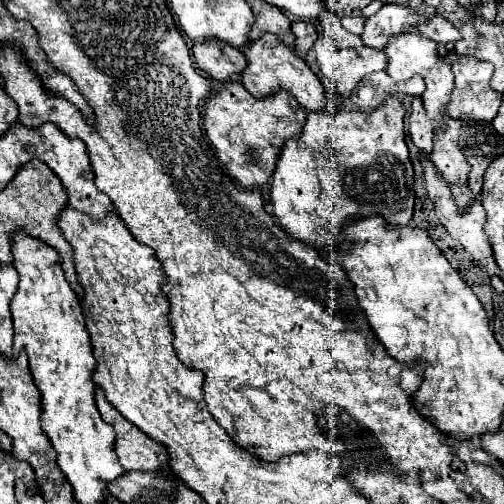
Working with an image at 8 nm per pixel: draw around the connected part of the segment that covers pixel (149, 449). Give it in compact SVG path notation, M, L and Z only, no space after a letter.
M97 388L97 392L95 392L95 402L101 412L101 418L115 428L115 434L117 434L115 452L119 456L121 466L127 472L129 470L165 472L165 468L169 468L167 450L161 444L147 438L147 434L143 436L143 432L139 428L135 428L131 422L127 422L127 418L123 418L115 410L115 406L111 402L107 402L101 388Z

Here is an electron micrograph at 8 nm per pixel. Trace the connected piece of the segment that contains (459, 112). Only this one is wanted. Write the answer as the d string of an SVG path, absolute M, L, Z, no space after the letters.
M455 52L447 54L447 62L451 64L453 72L455 72L455 84L457 88L451 94L451 102L449 102L449 116L453 120L461 120L461 118L469 118L469 120L483 120L483 122L491 122L497 116L497 110L501 106L503 96L499 96L499 92L495 92L489 86L489 80L493 76L493 66L477 60L473 56L459 56Z

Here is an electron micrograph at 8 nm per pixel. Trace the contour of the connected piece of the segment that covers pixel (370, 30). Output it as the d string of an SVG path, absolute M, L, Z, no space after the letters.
M387 4L375 16L367 18L361 40L369 48L383 50L389 44L391 36L405 34L405 32L415 32L417 26L421 26L425 22L429 22L429 20L425 20L423 16L411 12L405 6Z

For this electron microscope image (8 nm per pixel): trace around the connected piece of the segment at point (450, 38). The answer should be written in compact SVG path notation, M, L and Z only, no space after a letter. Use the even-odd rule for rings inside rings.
M443 16L433 18L433 22L437 26L433 26L433 36L429 36L431 40L437 40L439 44L447 44L447 42L457 42L461 38L459 30L449 20L445 20ZM435 36L439 36L439 38L435 38Z

